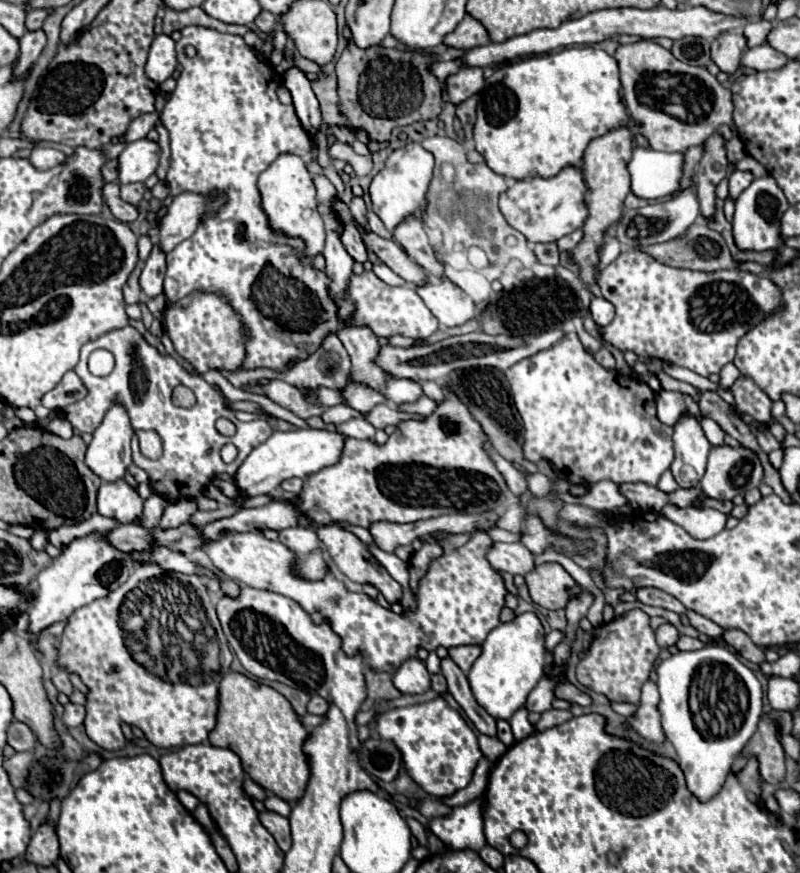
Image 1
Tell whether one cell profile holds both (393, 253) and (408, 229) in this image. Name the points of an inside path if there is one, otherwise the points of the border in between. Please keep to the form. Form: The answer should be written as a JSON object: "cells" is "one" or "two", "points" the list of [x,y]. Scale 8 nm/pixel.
{"cells":"two","points":[[392,239],[395,239],[403,247],[403,250],[405,250],[405,252],[419,266],[422,266],[422,269],[428,274],[428,277],[430,277]]}

